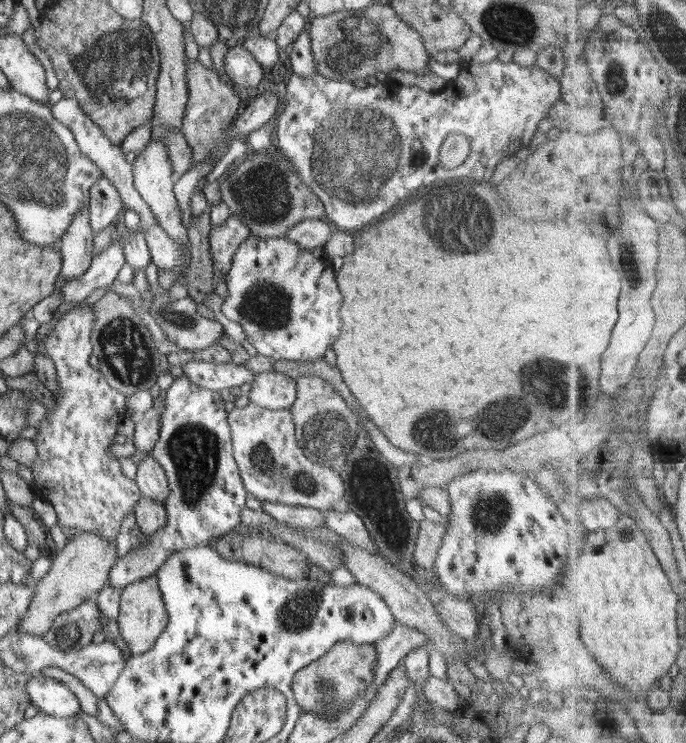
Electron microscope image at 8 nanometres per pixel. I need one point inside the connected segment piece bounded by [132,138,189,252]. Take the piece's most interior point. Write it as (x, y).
(153, 176)

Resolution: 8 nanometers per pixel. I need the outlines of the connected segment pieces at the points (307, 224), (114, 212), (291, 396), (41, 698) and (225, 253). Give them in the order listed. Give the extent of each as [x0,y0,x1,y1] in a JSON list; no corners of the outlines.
[[287,218,334,250],[90,176,125,234],[248,371,297,410],[26,673,82,717],[210,216,250,274]]

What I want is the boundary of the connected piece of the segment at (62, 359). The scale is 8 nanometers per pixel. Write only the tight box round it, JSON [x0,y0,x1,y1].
[29,304,142,542]

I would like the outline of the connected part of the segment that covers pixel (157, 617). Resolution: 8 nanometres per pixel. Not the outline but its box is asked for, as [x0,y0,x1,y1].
[117,576,168,656]

